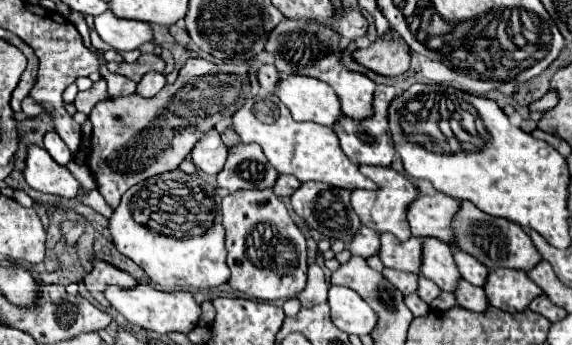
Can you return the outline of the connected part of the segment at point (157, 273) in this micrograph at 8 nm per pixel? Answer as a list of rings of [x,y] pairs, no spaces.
[[[133,187],[129,195],[123,195],[121,205],[109,219],[109,231],[113,235],[115,247],[135,261],[147,277],[161,287],[183,287],[183,289],[213,289],[229,281],[229,267],[225,263],[225,229],[221,219],[213,219],[201,235],[181,235],[181,239],[173,239],[173,235],[161,235],[161,231],[153,231],[153,227],[141,227],[137,219],[133,219]]]

